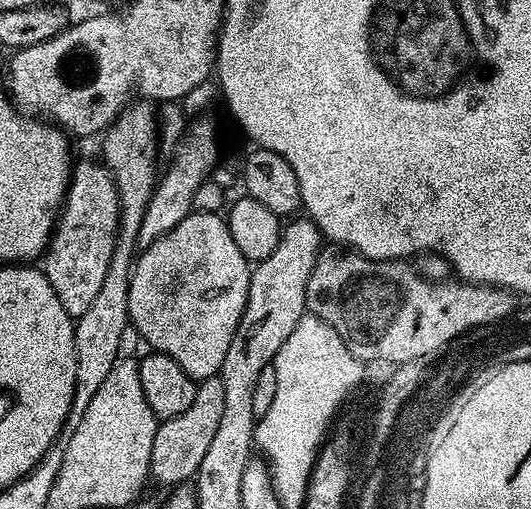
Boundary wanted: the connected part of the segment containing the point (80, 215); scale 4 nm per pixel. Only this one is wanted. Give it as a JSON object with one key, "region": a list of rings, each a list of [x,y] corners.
{"region":[[[83,159],[71,169],[71,182],[67,195],[55,220],[51,240],[41,256],[41,269],[57,293],[57,301],[65,305],[65,313],[78,317],[93,305],[105,273],[109,273],[109,261],[113,261],[113,249],[119,236],[119,194],[110,171],[102,162]]]}

